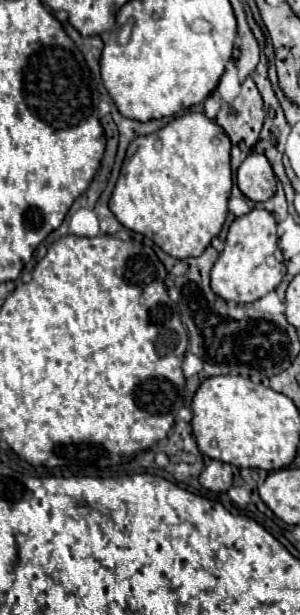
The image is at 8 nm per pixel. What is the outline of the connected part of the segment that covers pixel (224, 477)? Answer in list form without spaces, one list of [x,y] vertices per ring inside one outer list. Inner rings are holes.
[[[208,460],[200,474],[200,484],[212,492],[226,492],[232,486],[230,464],[224,464],[218,460]]]

